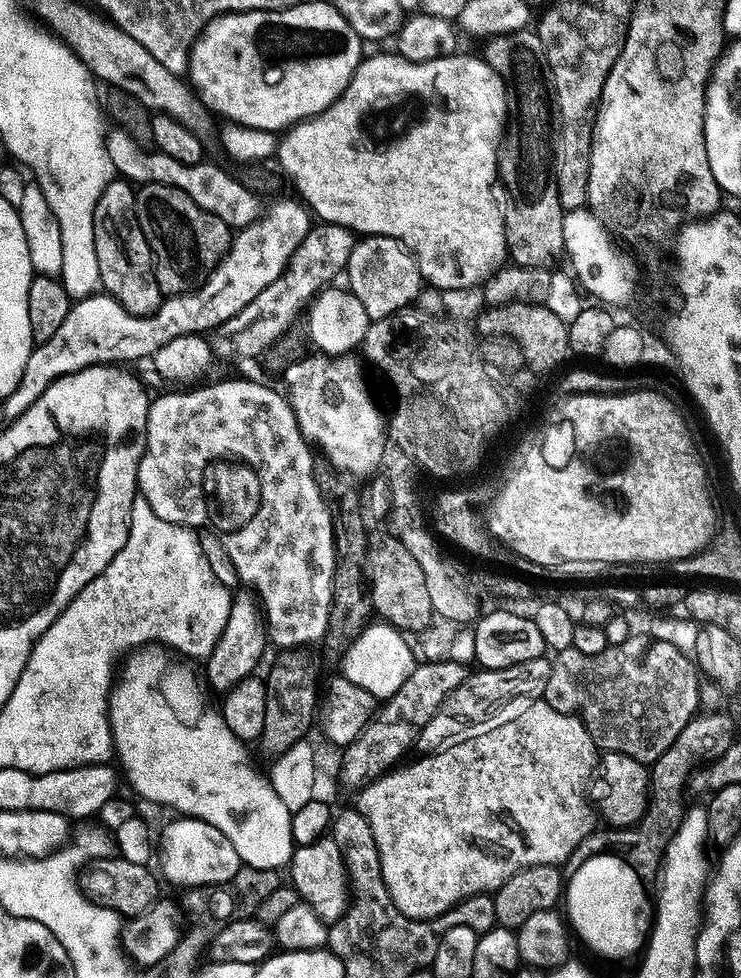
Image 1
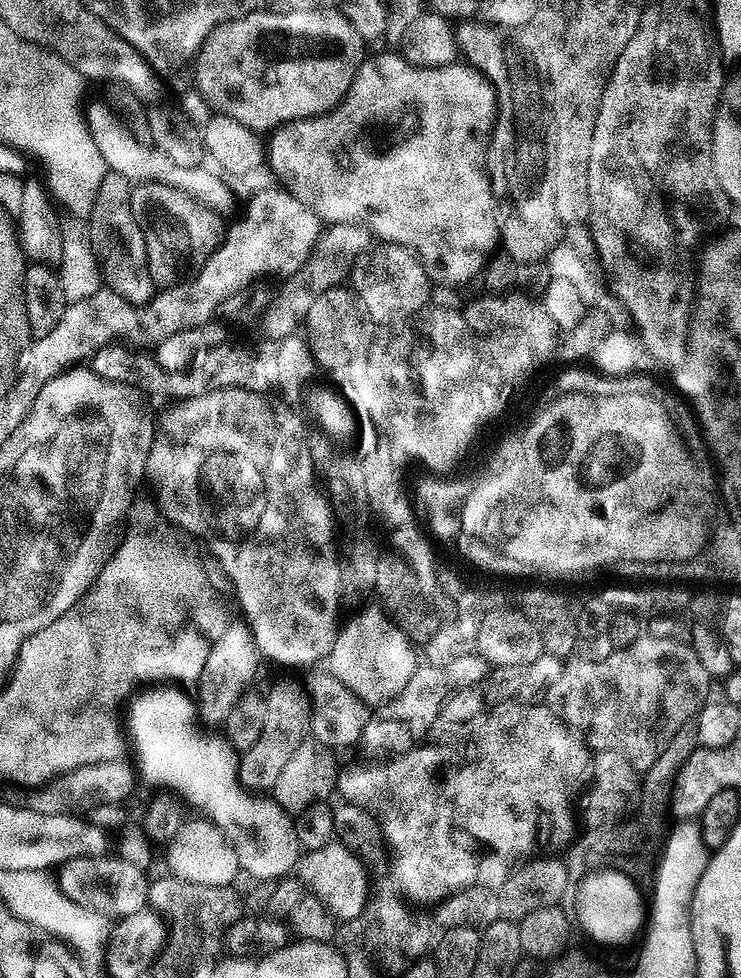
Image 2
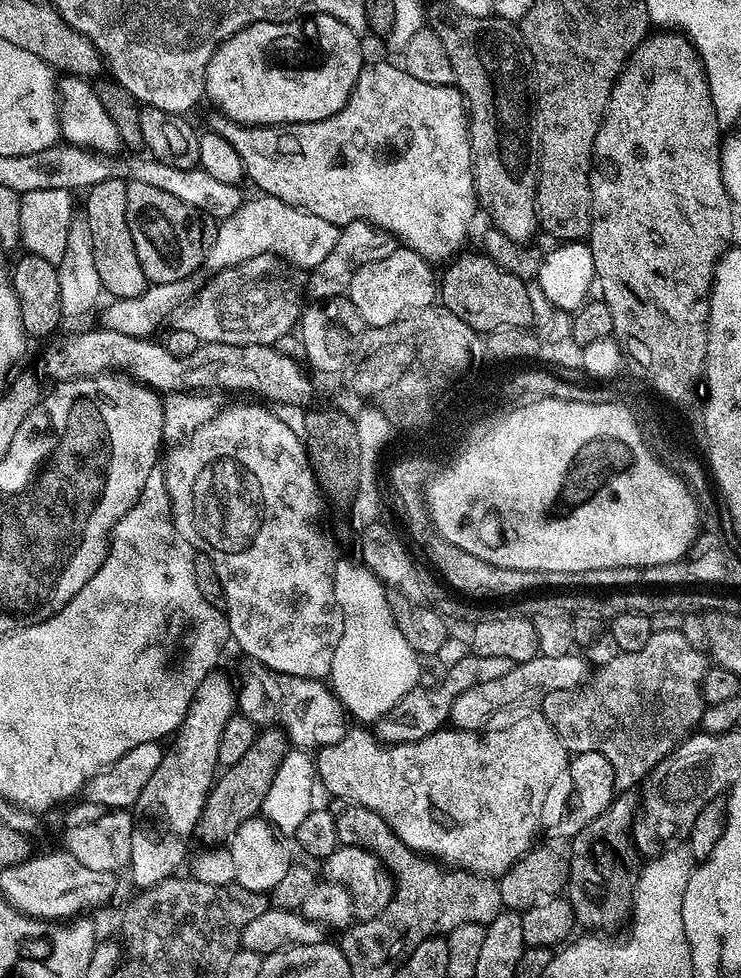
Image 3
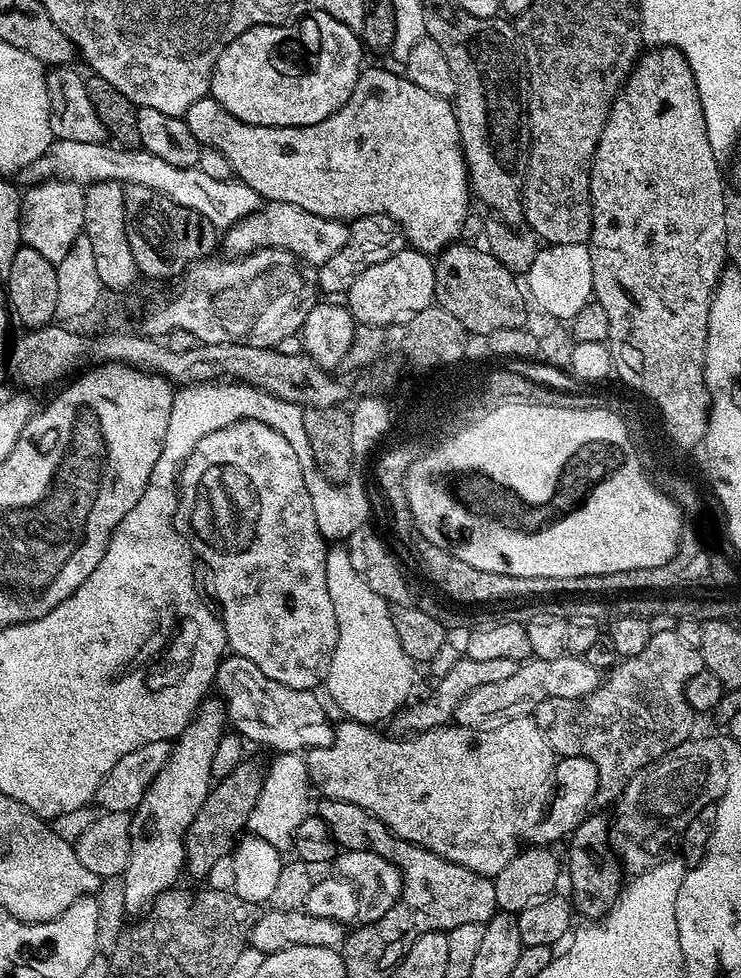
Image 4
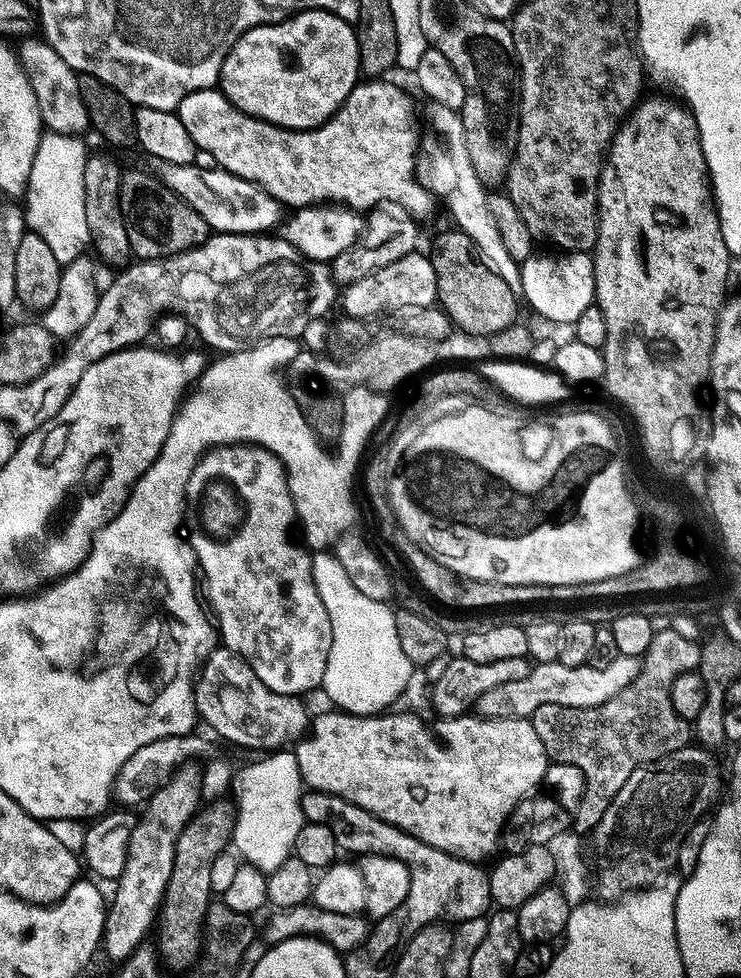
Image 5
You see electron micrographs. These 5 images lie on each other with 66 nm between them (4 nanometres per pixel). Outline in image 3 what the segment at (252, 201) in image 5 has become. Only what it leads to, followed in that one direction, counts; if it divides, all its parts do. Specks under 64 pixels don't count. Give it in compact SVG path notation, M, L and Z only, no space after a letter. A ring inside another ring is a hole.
M90 150L84 156L84 180L80 180L80 190L87 190L95 186L98 182L106 182L109 178L119 178L119 180L137 180L146 182L146 186L158 186L158 190L166 190L166 194L174 194L174 198L182 198L190 206L194 206L200 212L207 212L210 216L215 216L217 221L224 220L234 210L238 210L242 203L240 188L234 184L218 182L210 174L197 166L194 168L175 168L161 160L151 158L128 158L132 160L124 161L121 158L113 158L103 154L97 154Z

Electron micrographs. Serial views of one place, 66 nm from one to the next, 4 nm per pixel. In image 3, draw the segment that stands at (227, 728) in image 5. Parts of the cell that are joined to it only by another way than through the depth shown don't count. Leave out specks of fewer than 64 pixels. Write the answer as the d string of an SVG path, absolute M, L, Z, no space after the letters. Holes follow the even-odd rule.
M245 659L238 676L238 712L253 722L273 716L286 733L289 745L300 750L319 750L338 742L348 733L350 716L343 704L322 680L307 680L270 670L262 662Z

